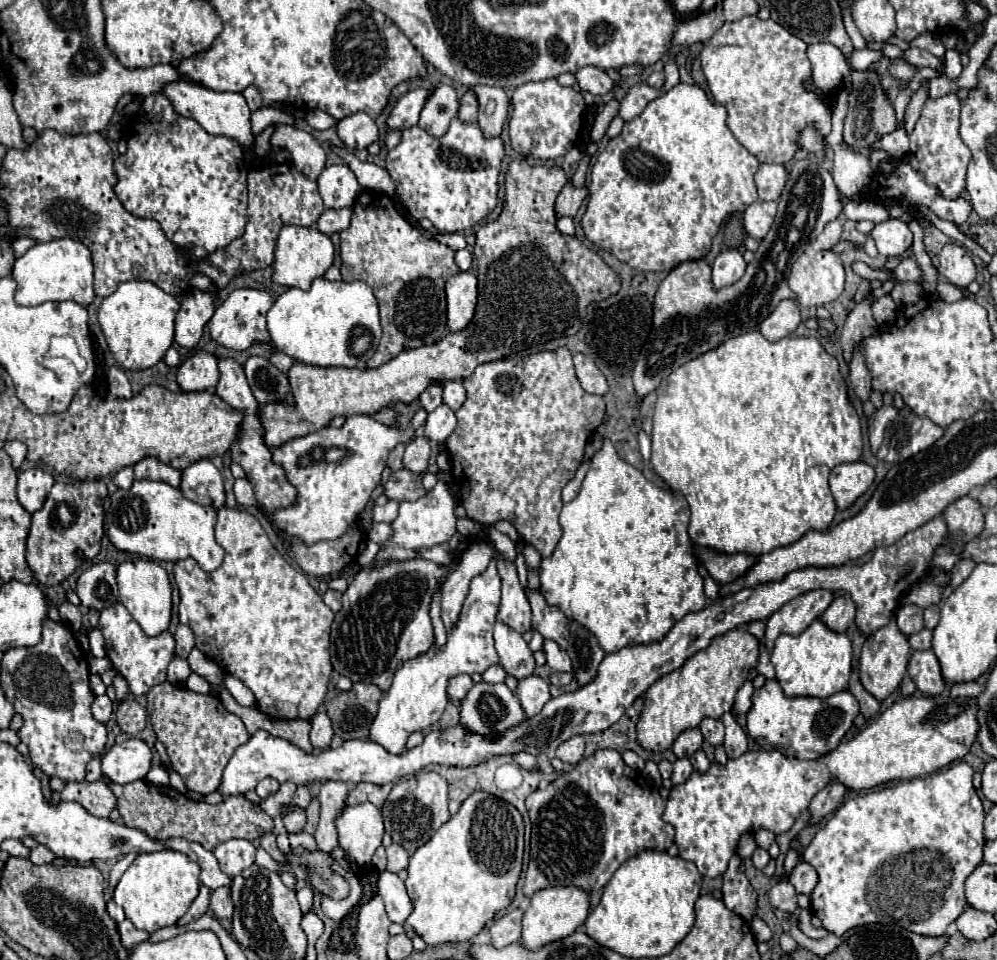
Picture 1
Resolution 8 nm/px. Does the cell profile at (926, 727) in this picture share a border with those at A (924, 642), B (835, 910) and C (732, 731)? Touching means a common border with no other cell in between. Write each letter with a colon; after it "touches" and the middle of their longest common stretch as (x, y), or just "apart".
A: apart
B: touches (932, 772)
C: touches (739, 755)

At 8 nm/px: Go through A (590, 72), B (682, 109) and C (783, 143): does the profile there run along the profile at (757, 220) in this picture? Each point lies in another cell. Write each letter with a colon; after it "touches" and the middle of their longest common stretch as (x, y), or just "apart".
A: apart
B: touches (749, 205)
C: apart

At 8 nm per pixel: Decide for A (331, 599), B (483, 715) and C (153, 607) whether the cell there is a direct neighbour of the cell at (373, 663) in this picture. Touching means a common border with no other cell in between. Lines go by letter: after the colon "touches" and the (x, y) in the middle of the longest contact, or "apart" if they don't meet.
A: touches (341, 604)
B: apart
C: apart

